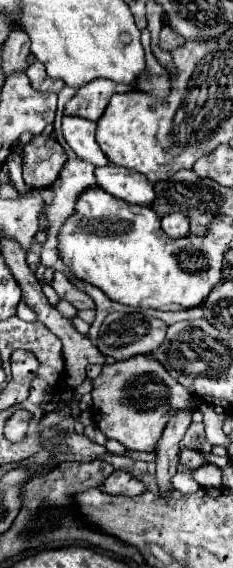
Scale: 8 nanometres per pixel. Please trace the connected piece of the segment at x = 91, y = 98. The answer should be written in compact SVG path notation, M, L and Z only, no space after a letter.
M92 80L78 88L76 96L66 104L64 114L96 122L104 114L112 94L116 92L130 92L130 86L110 80Z

